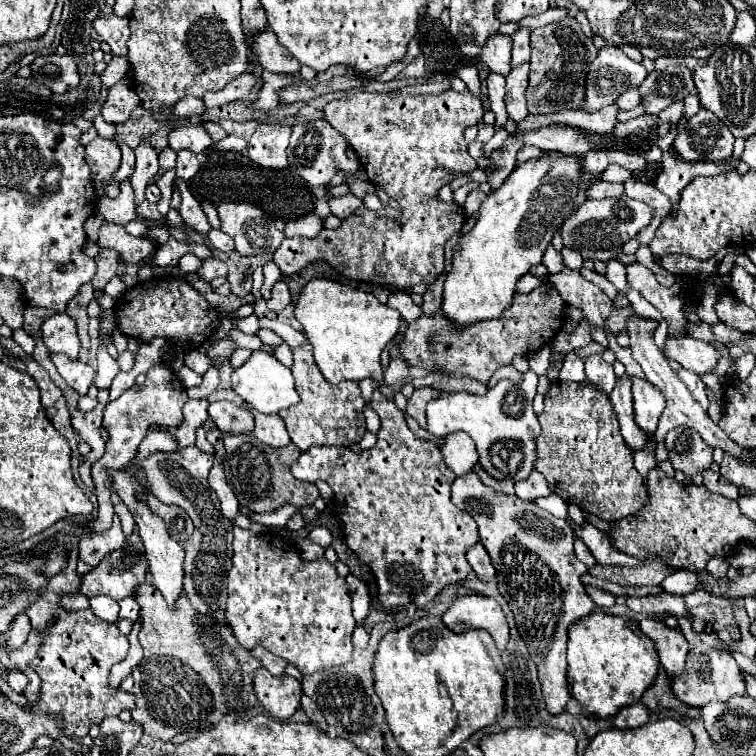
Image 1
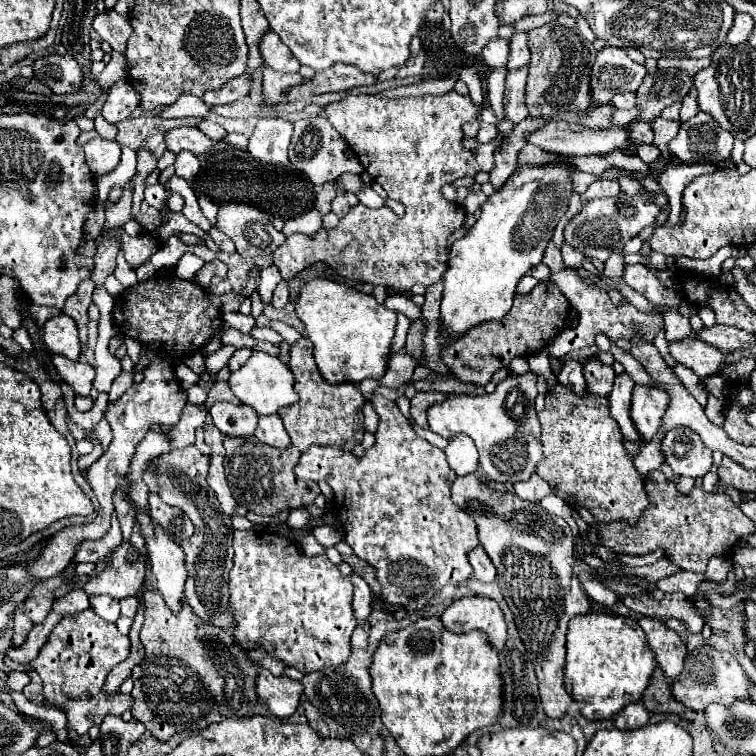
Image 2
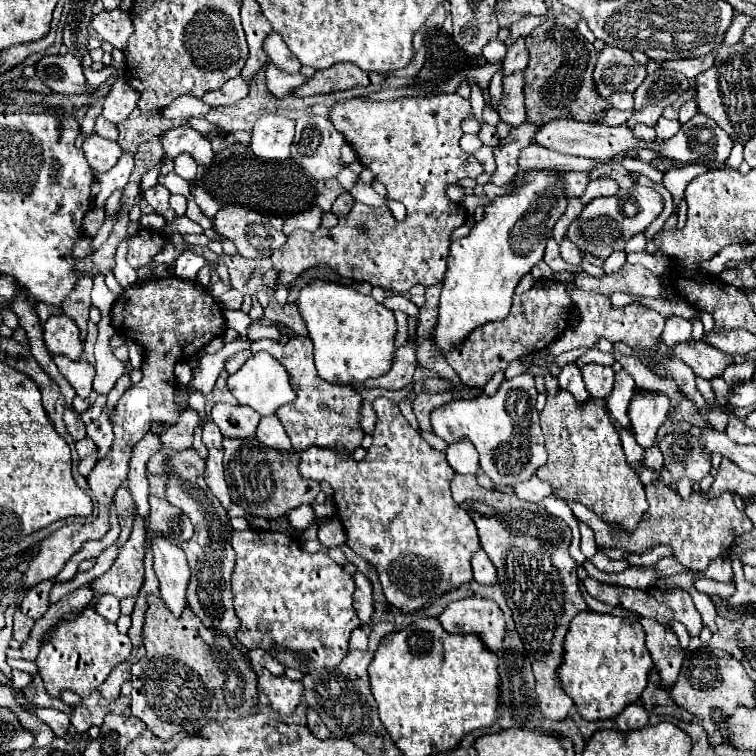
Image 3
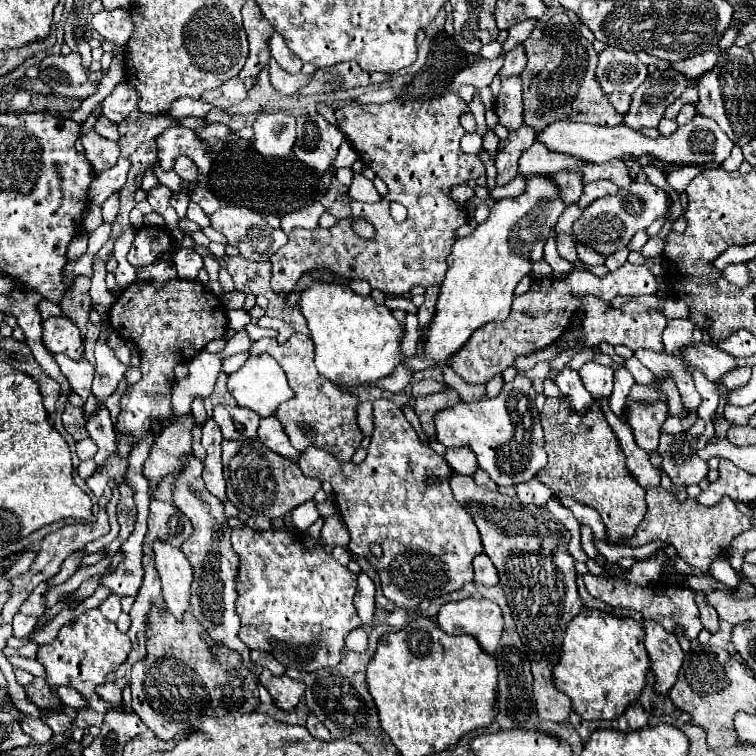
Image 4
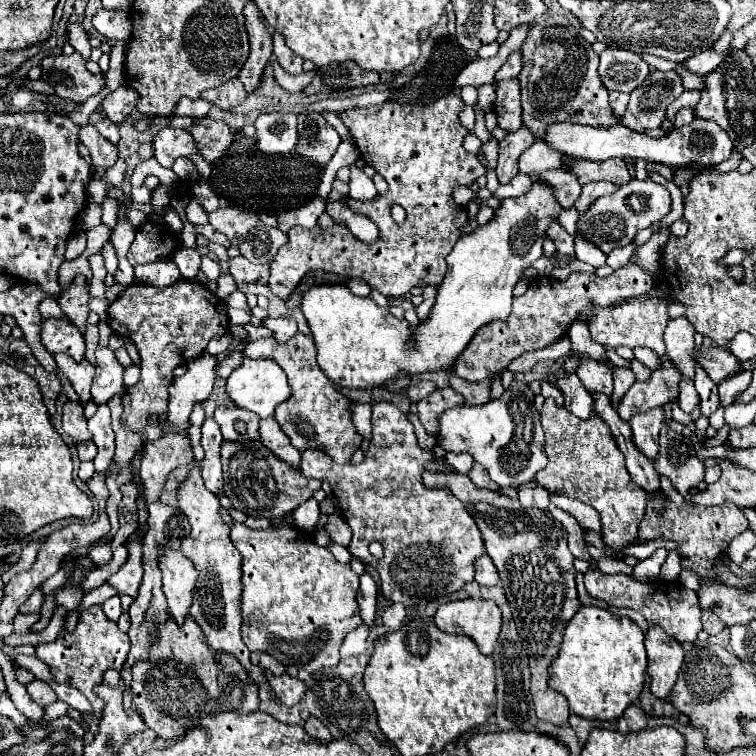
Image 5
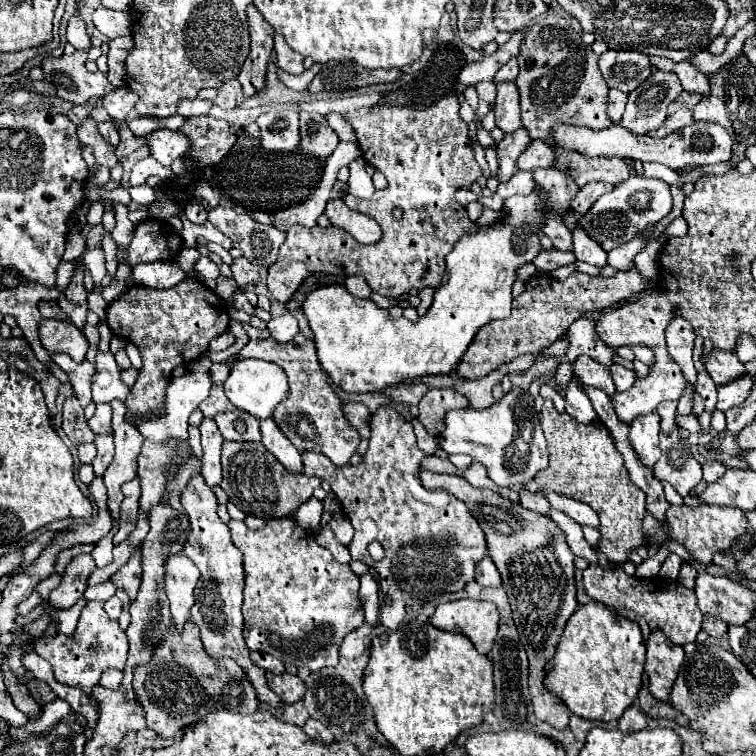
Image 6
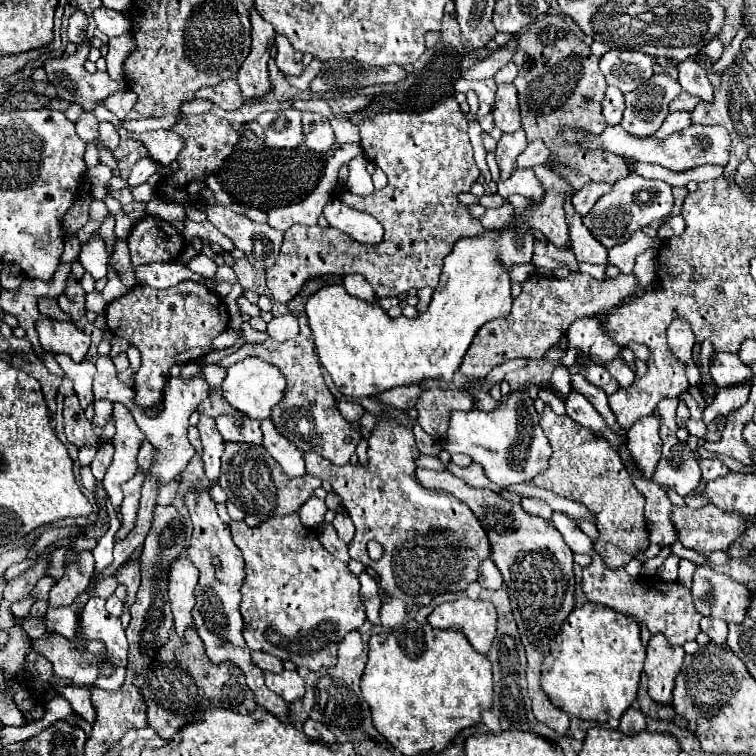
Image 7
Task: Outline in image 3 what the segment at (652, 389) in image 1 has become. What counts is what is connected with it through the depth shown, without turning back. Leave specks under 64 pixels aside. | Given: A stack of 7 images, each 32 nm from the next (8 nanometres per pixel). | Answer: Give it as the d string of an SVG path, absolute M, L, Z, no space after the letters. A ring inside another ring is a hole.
M656 392L656 400L644 400L644 396L636 396L636 400L630 402L628 418L636 442L642 448L652 448L656 444L656 432L664 424L668 410L670 410L670 402L662 392Z

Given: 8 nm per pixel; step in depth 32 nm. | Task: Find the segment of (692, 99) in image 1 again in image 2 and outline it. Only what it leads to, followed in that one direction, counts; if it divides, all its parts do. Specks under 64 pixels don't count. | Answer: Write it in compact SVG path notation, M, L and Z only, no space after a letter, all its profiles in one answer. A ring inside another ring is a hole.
M690 94L690 96L686 96L684 102L682 102L682 108L680 108L680 122L690 120L696 112L698 112L698 102L696 102L696 96Z

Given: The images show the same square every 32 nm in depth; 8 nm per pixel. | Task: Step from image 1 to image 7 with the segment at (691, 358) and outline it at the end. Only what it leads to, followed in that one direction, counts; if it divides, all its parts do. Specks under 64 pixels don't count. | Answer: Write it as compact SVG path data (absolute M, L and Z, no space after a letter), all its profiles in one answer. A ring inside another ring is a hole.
M716 352L710 366L710 376L718 388L728 388L752 380L752 370L738 358L738 354Z

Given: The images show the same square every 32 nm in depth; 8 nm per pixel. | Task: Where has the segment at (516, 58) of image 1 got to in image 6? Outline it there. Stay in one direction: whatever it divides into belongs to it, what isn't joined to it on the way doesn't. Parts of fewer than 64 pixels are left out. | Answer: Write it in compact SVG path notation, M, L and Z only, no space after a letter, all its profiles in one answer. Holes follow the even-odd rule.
M512 58L508 64L504 64L504 66L502 66L502 68L496 72L494 80L496 80L496 82L506 82L506 80L516 80L516 76L518 76L516 58Z

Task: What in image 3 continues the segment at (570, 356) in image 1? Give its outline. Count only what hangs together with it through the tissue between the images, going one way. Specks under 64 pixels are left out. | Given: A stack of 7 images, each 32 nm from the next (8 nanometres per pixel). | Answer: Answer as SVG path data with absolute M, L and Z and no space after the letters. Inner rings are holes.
M566 364L560 374L558 374L558 386L566 392L570 392L576 400L576 404L586 404L590 400L588 396L588 390L584 388L584 382L582 382L582 376L580 376L580 368L576 364Z

